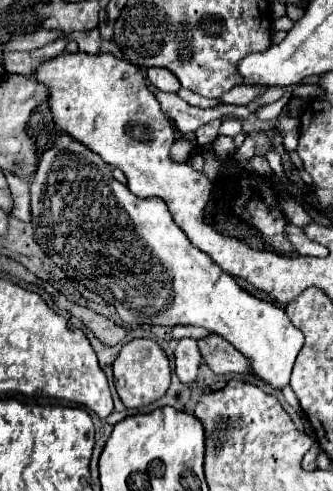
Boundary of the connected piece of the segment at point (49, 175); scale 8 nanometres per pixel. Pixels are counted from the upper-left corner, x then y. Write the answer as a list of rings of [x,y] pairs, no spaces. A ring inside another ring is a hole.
[[[67,133],[53,135],[51,145],[39,159],[39,167],[31,183],[31,223],[35,241],[47,253],[47,257],[51,257],[51,261],[65,271],[67,277],[75,279],[113,305],[125,325],[205,327],[227,339],[237,351],[249,357],[253,373],[261,381],[273,385],[275,389],[283,389],[289,383],[295,357],[303,347],[303,335],[299,335],[299,331],[291,325],[285,311],[241,289],[229,273],[225,273],[205,251],[197,249],[187,239],[159,197],[135,197],[111,175],[111,169],[113,167],[103,163],[97,153]]]

